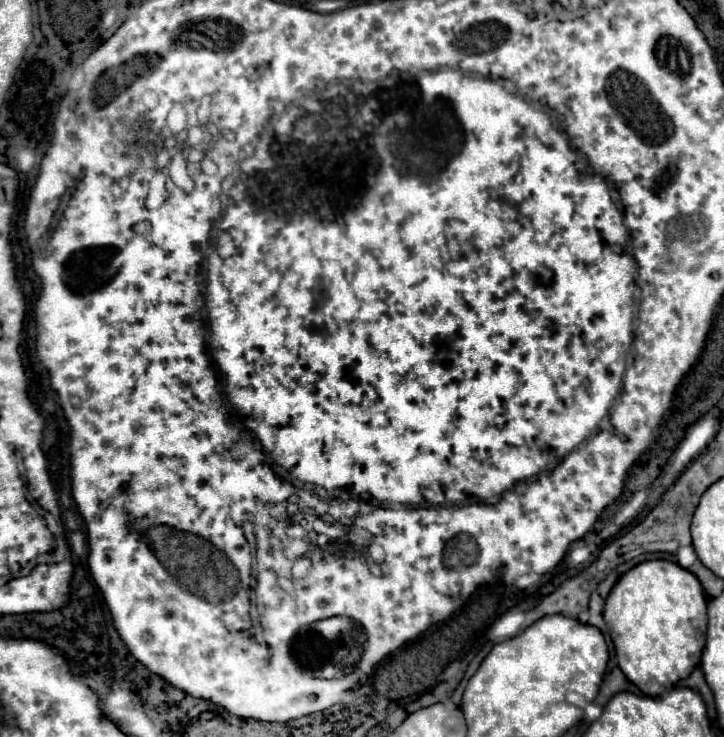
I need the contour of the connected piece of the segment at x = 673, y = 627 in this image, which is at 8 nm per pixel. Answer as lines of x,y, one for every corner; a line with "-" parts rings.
646,560
612,588
604,620
616,646
618,666
644,694
658,696
700,664
706,646
706,596
698,578
670,560

